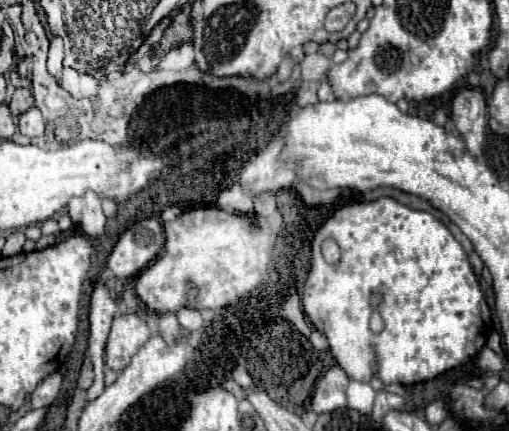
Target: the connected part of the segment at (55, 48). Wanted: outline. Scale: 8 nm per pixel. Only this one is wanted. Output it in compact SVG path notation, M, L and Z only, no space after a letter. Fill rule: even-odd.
M60 38L50 40L50 52L48 52L48 72L50 76L58 78L62 74L62 58L64 58L64 46Z

